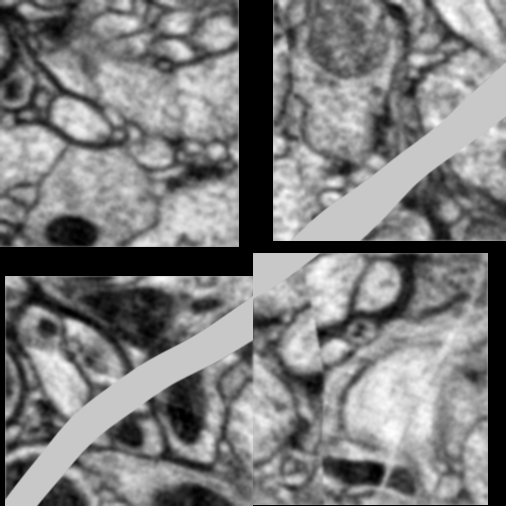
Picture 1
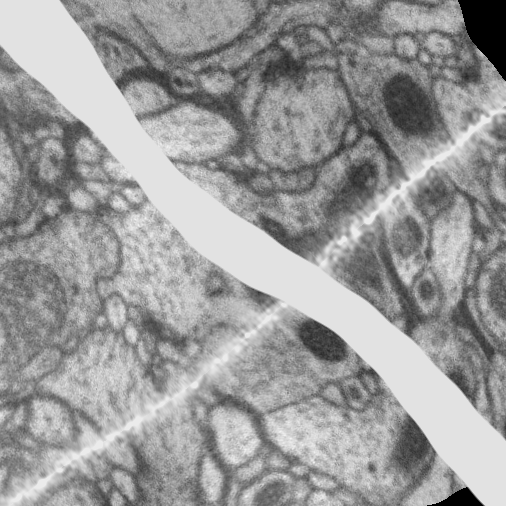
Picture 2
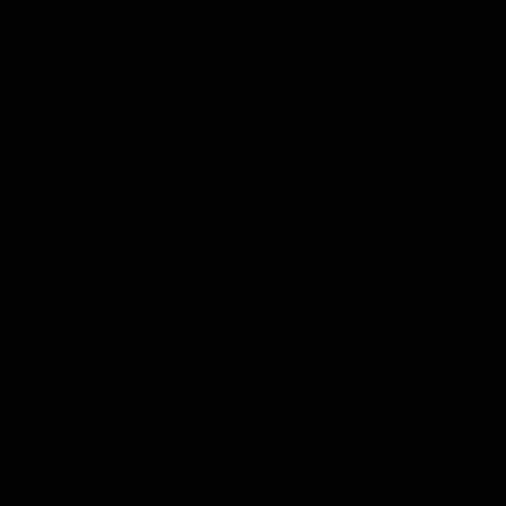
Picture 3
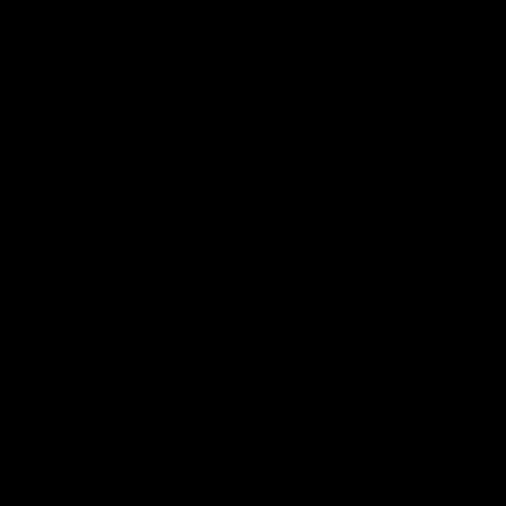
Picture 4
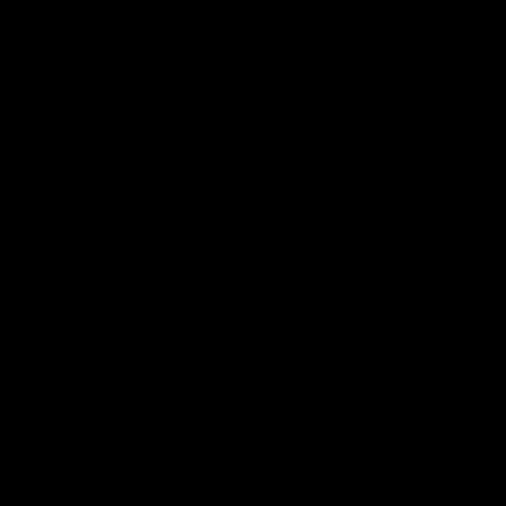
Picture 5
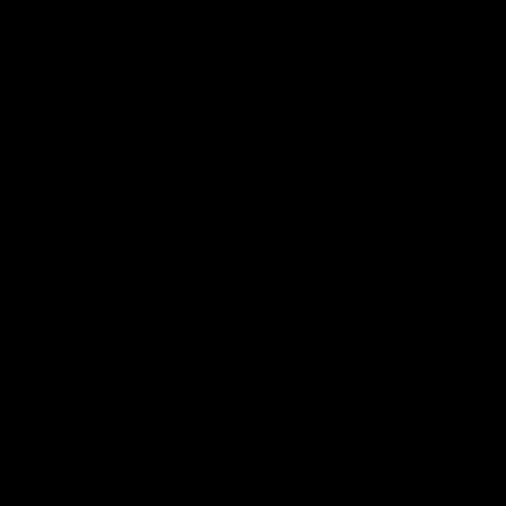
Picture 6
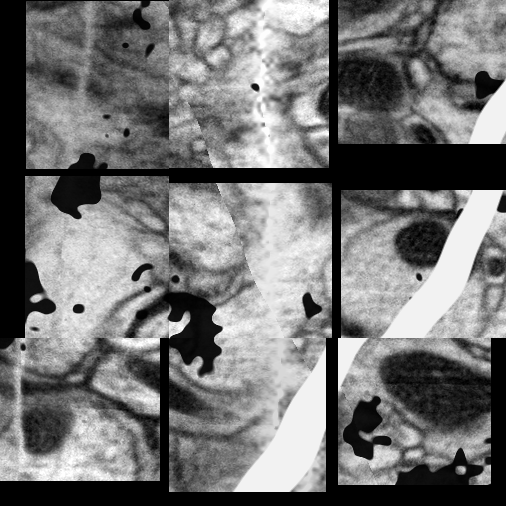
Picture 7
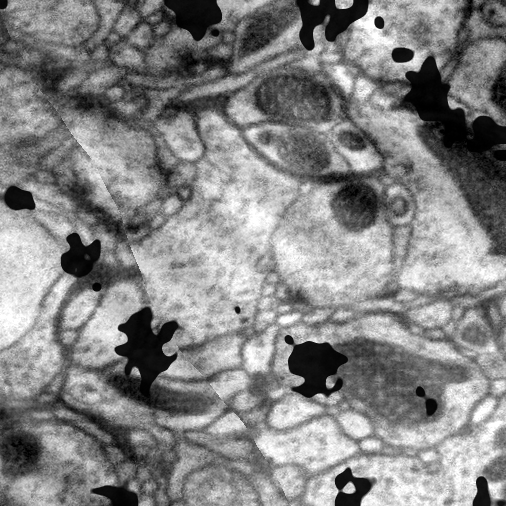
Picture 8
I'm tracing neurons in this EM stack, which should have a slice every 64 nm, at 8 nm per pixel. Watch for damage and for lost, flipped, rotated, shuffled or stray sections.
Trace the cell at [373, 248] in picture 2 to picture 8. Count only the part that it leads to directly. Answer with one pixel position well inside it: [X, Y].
[205, 273]

